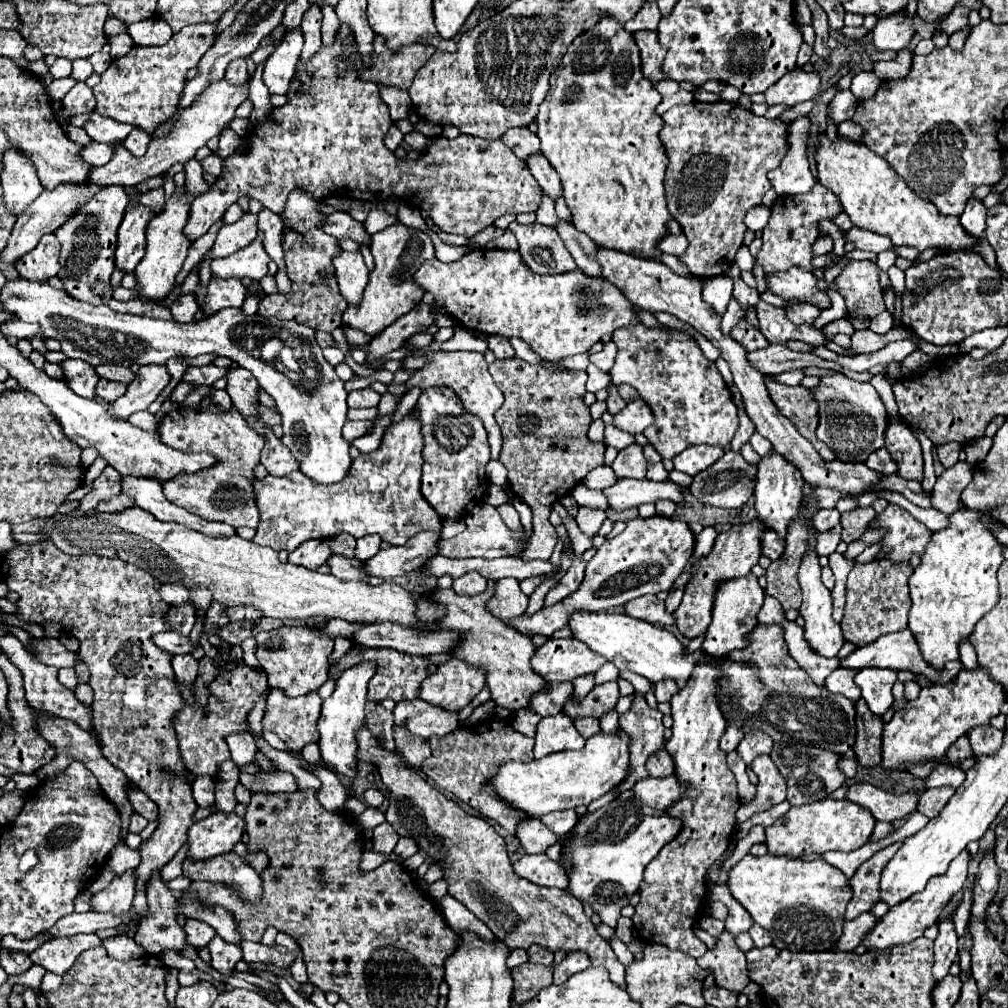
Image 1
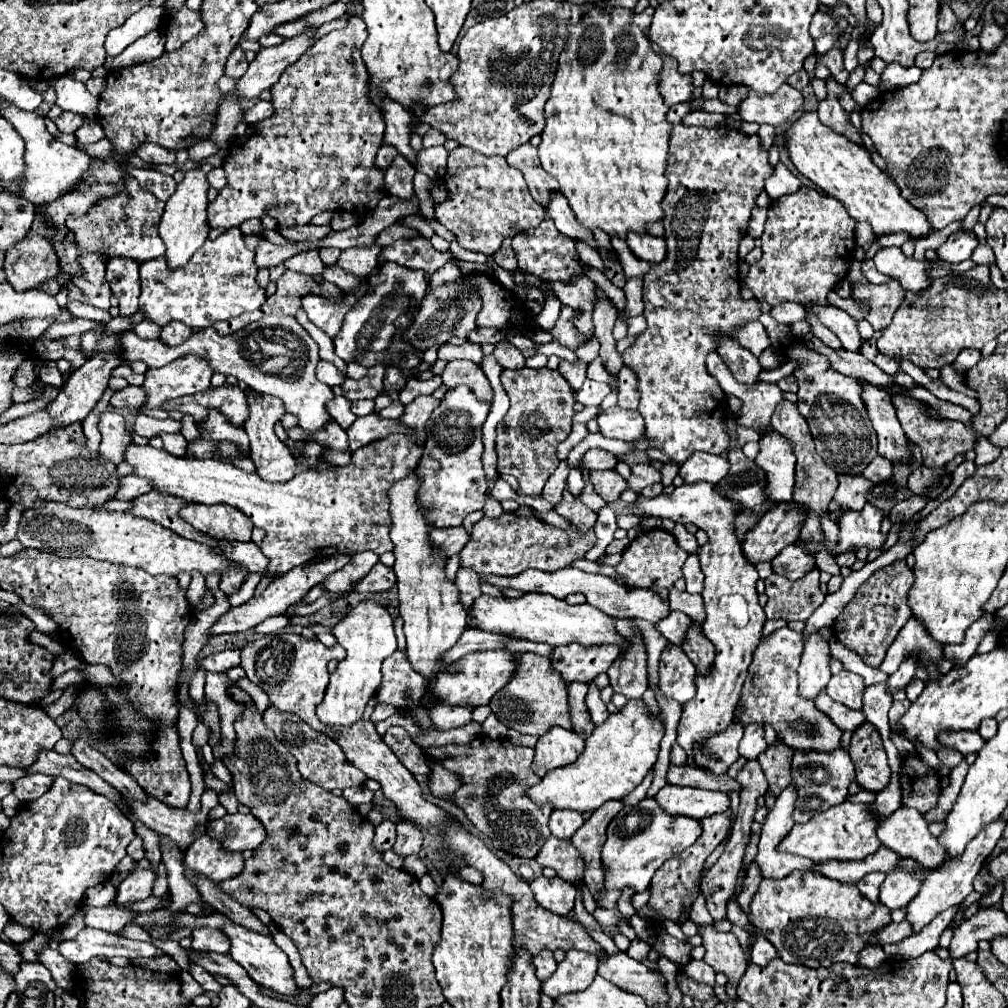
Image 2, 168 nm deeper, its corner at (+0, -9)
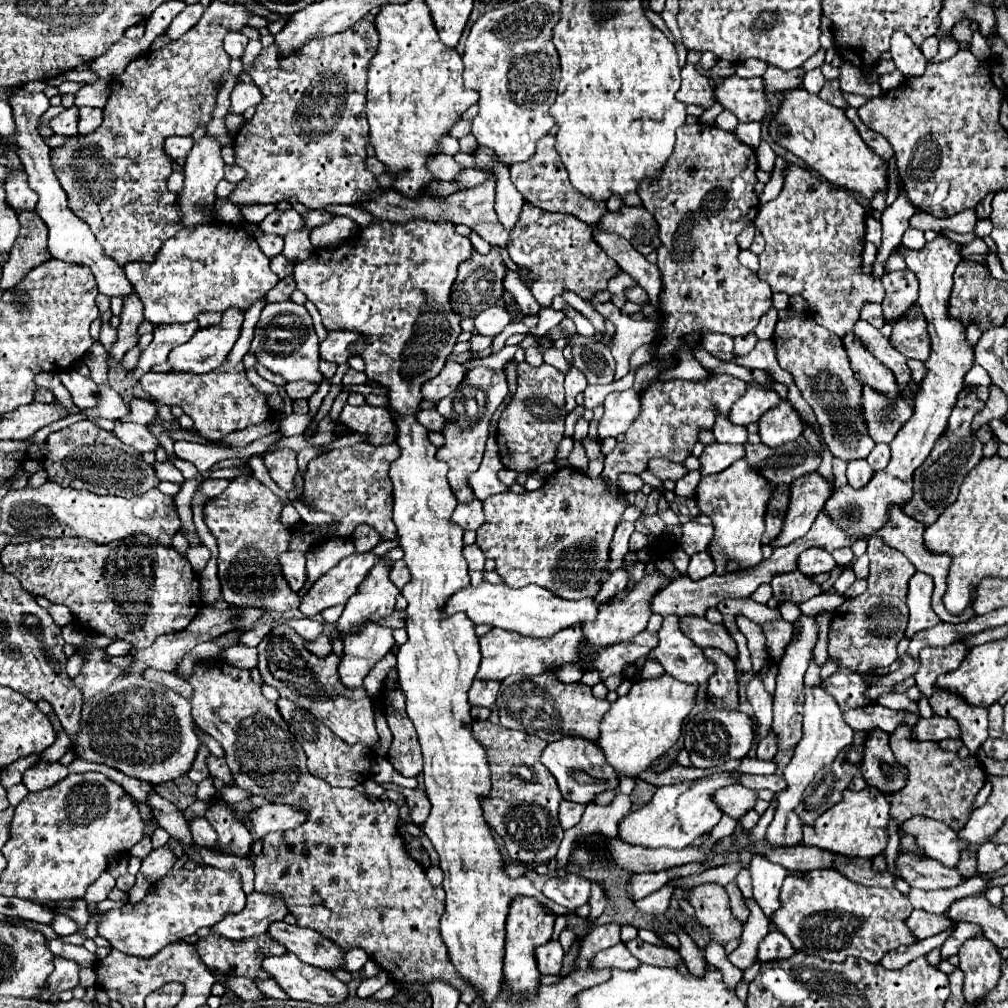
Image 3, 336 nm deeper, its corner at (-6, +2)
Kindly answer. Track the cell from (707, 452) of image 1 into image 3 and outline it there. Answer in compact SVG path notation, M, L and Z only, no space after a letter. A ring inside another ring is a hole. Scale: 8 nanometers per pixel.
M713 442L709 446L705 446L703 454L699 456L701 460L701 474L717 474L721 470L725 470L727 466L731 466L735 460L745 456L745 448L741 444L719 444Z

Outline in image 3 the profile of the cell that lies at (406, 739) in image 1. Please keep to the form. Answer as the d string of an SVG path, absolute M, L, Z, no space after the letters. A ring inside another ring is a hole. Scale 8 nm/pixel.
M391 668L385 676L383 688L393 688L385 698L385 718L393 732L393 744L387 760L403 776L419 776L423 770L423 756L417 742L417 732L409 716L405 714L405 696L399 690L397 670Z

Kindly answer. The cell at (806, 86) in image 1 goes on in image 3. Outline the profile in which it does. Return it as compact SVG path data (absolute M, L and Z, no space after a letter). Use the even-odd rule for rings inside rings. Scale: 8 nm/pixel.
M727 76L715 86L715 96L725 110L739 118L739 122L761 122L765 114L769 114L769 102L765 100L761 78Z

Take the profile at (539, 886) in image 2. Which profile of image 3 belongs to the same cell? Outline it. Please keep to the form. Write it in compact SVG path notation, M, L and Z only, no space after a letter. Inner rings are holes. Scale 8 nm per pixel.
M567 874L565 878L551 878L543 886L543 894L549 900L553 900L559 906L573 912L579 906L589 902L591 882L583 880L581 876L575 876L575 874Z

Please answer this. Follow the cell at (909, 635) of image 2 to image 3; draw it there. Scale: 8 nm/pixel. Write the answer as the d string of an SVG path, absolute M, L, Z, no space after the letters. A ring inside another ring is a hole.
M913 574L909 580L909 592L907 592L907 606L909 606L909 626L907 636L913 636L913 632L931 628L939 624L941 620L931 610L931 594L933 594L933 578L929 574Z

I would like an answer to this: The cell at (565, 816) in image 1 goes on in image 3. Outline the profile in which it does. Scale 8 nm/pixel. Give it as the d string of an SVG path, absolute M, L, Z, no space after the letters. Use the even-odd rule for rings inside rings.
M561 800L561 804L559 804L559 822L561 822L563 830L569 830L569 828L577 826L583 812L585 812L585 804L573 804L569 800Z

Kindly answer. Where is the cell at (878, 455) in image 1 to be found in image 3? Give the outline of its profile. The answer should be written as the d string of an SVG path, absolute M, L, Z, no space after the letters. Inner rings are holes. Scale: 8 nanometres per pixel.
M875 444L875 448L871 450L867 462L871 464L873 470L883 470L887 466L891 458L891 452L889 452L889 444Z

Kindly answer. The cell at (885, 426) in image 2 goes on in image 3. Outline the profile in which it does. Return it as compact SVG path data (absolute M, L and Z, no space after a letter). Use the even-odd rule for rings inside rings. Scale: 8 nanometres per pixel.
M853 332L845 334L845 338L841 338L845 352L849 356L851 362L851 370L855 372L857 380L861 384L869 384L871 388L883 392L889 400L895 400L899 396L893 372L877 362L877 358L873 358L873 354L869 354L869 350L865 350L865 346L861 346L861 342L857 342L857 336Z

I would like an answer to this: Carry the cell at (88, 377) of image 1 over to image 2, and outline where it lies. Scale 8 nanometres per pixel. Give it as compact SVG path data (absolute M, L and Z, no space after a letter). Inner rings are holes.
M105 411L99 415L97 427L103 435L99 455L103 459L119 465L123 461L125 447L131 443L131 435L125 431L125 419L121 415L111 415L109 411Z

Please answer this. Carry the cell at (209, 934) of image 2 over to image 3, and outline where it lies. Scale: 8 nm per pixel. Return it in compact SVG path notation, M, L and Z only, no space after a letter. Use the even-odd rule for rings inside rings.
M253 890L247 896L247 906L239 914L227 914L211 930L231 940L243 940L265 934L273 922L283 920L289 914L281 894L261 894Z

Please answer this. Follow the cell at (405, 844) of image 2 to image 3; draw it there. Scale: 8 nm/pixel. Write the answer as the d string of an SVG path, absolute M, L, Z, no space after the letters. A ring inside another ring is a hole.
M385 784L383 788L385 790L397 790L397 792L401 792L405 796L405 800L407 800L407 806L411 808L409 810L411 812L411 820L417 826L421 826L425 822L425 818L429 816L429 810L431 810L431 802L429 802L425 790L421 790L421 788L407 790L407 788L401 788L401 786L395 786L395 784Z

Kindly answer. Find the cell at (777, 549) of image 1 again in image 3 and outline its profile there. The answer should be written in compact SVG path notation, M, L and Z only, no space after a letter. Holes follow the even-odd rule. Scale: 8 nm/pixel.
M809 548L805 550L801 556L799 556L799 562L797 562L797 568L803 572L803 574L821 574L821 572L831 572L835 568L835 560L829 552L825 550L819 550L819 548Z

